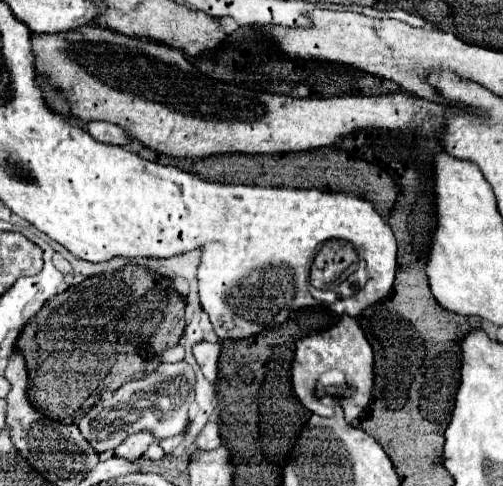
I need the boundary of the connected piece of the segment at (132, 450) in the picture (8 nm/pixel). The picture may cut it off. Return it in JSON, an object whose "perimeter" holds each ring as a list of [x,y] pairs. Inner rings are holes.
{"perimeter":[[[141,431],[141,433],[135,433],[131,437],[127,437],[117,449],[115,449],[115,455],[119,457],[125,457],[125,459],[139,459],[147,447],[151,443],[159,443],[159,439],[155,439],[155,435],[151,435],[151,431]]]}

